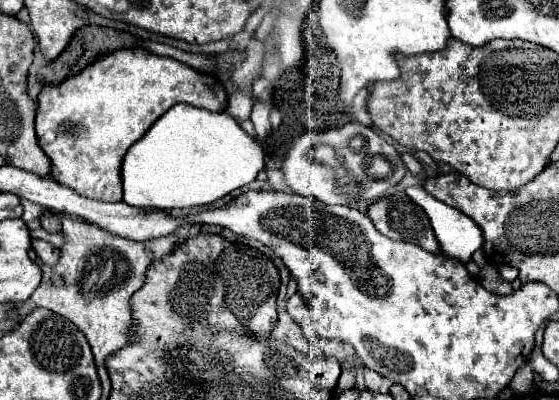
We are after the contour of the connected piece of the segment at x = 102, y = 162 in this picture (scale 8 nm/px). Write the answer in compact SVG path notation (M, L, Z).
M123 48L109 52L97 60L97 64L89 64L81 76L73 76L73 80L63 80L57 88L41 88L37 96L37 140L41 150L47 152L51 160L51 176L81 196L101 200L101 202L121 202L121 162L125 152L145 136L145 132L153 126L153 122L167 112L171 106L185 102L197 108L221 112L227 108L227 92L217 76L193 70L169 56L153 54L145 48Z

